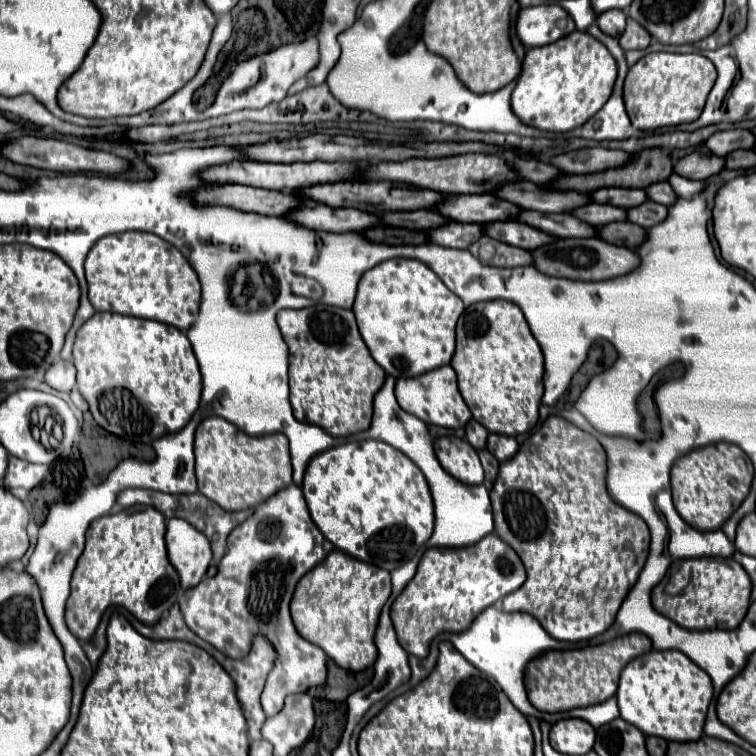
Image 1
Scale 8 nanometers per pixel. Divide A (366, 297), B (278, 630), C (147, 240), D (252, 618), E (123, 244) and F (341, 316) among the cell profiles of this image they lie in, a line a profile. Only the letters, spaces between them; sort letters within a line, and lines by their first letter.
A
B D
C E
F

